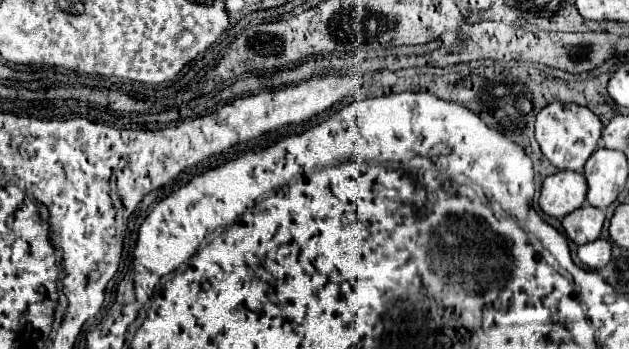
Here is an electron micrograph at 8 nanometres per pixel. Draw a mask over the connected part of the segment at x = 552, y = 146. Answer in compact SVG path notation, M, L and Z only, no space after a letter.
M552 102L546 108L542 108L542 112L538 112L536 116L536 140L542 148L542 154L560 170L582 172L586 160L598 148L600 136L602 136L602 122L586 106Z

